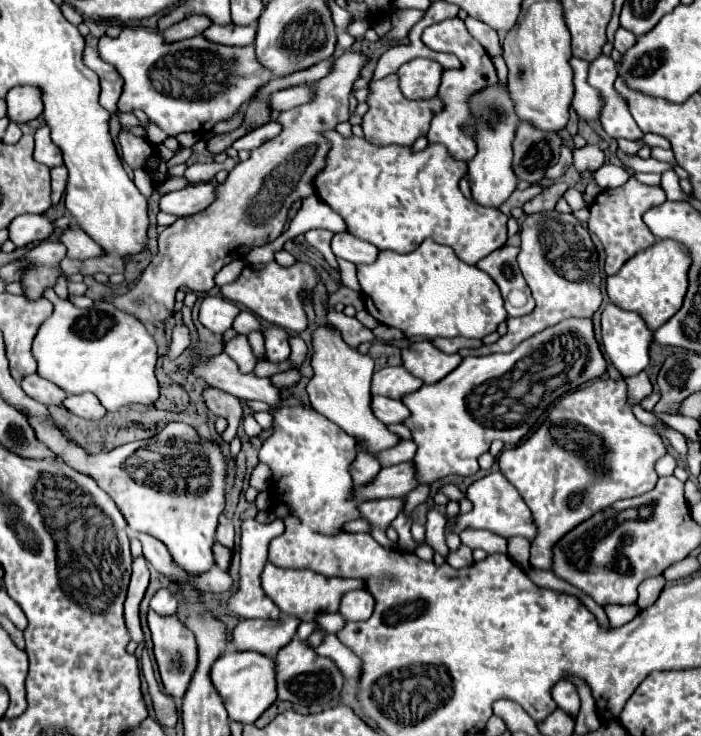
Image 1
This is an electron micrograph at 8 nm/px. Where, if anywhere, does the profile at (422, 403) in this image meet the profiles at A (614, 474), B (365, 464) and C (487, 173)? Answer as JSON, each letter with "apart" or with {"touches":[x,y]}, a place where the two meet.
{"A":{"touches":[571,390]},"B":"apart","C":"apart"}

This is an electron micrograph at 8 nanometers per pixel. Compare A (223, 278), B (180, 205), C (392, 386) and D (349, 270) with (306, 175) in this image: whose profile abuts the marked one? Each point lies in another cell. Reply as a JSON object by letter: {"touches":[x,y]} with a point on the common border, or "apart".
{"A":{"touches":[225,265]},"B":{"touches":[205,208]},"C":"apart","D":"apart"}

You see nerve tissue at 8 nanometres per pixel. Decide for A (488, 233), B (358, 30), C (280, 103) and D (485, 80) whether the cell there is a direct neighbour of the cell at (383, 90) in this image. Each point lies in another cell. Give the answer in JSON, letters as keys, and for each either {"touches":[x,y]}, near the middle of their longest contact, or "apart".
{"A":{"touches":[386,145]},"B":"apart","C":"apart","D":{"touches":[436,113]}}

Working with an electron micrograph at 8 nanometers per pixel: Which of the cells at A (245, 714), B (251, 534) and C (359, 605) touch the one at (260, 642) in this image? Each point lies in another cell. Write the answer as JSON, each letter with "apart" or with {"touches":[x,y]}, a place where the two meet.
{"A":{"touches":[253,651]},"B":{"touches":[262,618]},"C":"apart"}

